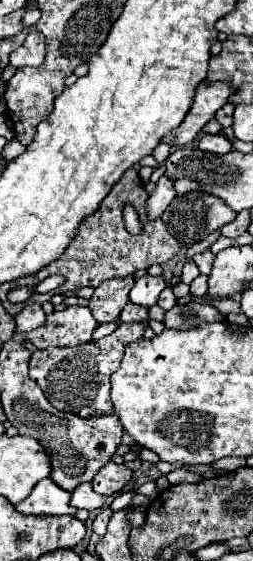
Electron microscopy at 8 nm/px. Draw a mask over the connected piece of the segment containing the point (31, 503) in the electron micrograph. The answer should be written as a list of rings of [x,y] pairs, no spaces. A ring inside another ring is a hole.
[[[43,479],[33,487],[31,495],[17,505],[17,509],[23,515],[73,515],[77,509],[69,505],[69,495],[71,493],[57,487],[53,479]]]

